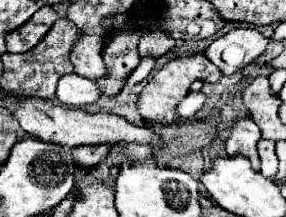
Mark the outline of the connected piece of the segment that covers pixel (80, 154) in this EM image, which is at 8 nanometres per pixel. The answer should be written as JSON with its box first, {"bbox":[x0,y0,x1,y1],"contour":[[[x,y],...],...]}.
{"bbox":[72,144,110,170],"contour":[[[106,144],[76,146],[76,148],[72,148],[72,156],[74,156],[74,160],[78,162],[80,168],[90,170],[90,168],[98,166],[98,162],[108,156],[108,150],[110,150],[110,146],[106,146]]]}

